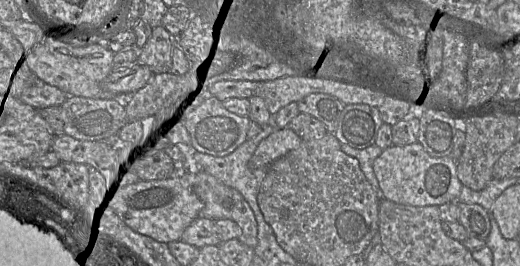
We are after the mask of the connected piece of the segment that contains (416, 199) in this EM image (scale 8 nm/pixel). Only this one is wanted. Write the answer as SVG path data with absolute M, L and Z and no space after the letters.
M419 142L384 149L374 160L373 169L382 197L403 205L424 207L457 202L463 186L457 177L457 161L431 157Z

